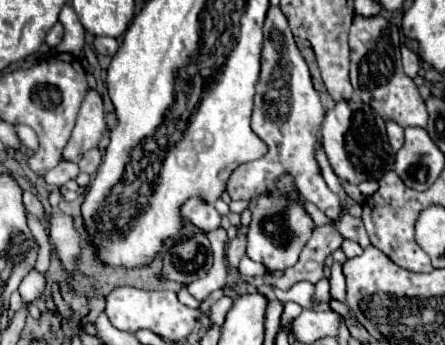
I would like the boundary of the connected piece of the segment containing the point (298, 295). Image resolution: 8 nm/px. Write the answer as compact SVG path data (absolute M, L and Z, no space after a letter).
M307 281L295 283L289 291L279 291L279 287L271 287L271 289L273 289L273 293L277 295L277 299L283 301L283 303L295 301L295 303L299 303L303 309L309 307L309 309L317 309L317 311L327 311L327 309L331 309L331 307L329 307L329 301L323 301L323 303L319 303L319 305L313 305L313 301L311 301L313 291L315 291L315 285L313 285L313 283L307 283Z

